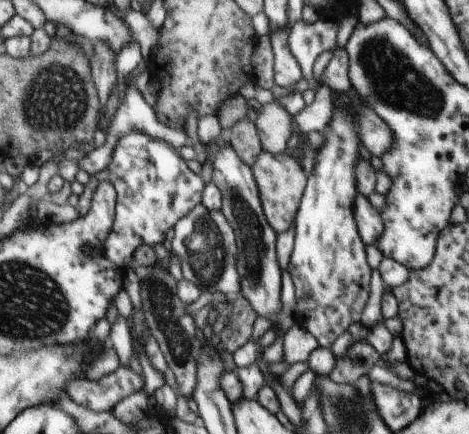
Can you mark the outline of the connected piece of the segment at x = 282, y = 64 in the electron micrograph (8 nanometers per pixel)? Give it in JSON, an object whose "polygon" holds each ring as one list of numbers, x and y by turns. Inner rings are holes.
{"polygon":[[277,30,269,34,274,54,274,79,276,84,284,87,293,87,301,78,304,78,298,60,290,51,288,32]]}

